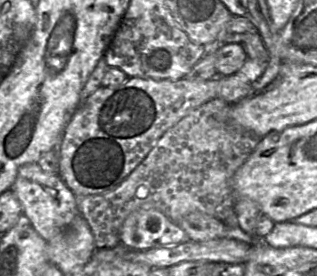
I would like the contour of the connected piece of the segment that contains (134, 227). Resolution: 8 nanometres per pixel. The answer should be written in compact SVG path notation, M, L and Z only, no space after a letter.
M156 209L132 212L120 231L120 244L135 250L175 246L188 240L183 229Z

